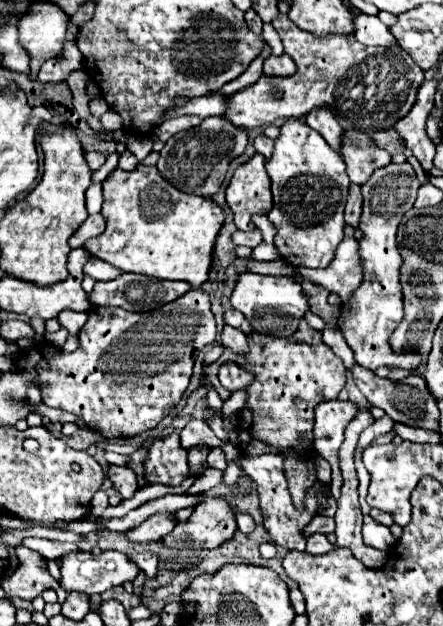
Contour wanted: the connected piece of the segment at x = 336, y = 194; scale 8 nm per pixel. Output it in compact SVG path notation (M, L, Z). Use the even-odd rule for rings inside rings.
M286 120L286 124L282 126L282 134L276 140L276 148L274 148L274 140L270 140L268 136L256 136L254 148L264 158L272 156L266 162L266 170L272 180L272 196L274 196L274 208L270 210L268 218L278 228L276 248L282 254L282 260L286 260L292 266L326 268L334 258L336 246L344 238L344 226L346 226L344 204L348 198L350 180L348 180L342 156L338 152L334 152L316 130L308 128L308 124L304 124L304 120Z

